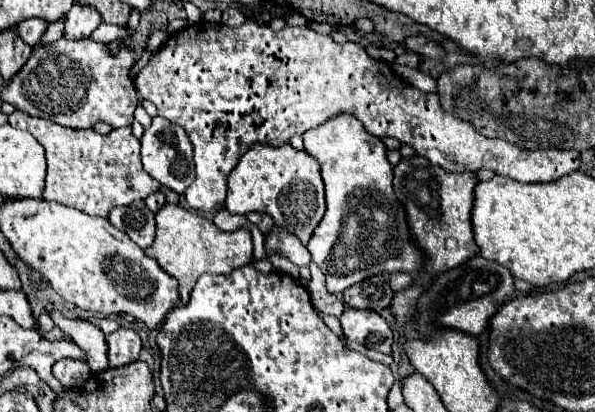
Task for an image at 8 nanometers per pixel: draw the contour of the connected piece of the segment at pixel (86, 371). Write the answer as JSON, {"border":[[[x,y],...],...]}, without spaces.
{"border":[[[62,359],[62,361],[54,363],[52,373],[54,373],[54,377],[56,377],[64,387],[76,389],[76,387],[82,387],[82,385],[88,381],[88,377],[90,377],[90,367],[86,367],[84,361]]]}

